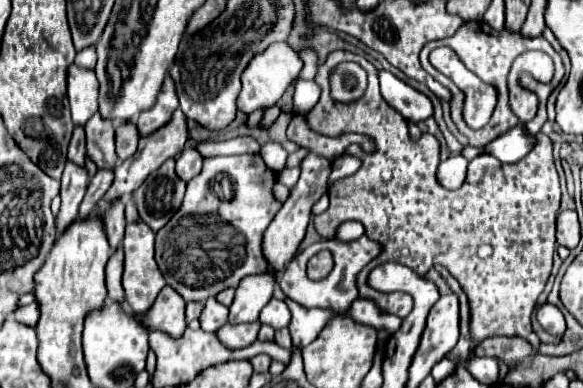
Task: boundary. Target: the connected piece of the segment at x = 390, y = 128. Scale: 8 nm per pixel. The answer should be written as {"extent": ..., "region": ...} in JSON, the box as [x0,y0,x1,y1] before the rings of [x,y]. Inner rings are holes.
{"extent":[305,51,561,351],"region":[[[333,51],[327,55],[325,63],[319,65],[317,75],[315,75],[315,83],[321,89],[321,97],[319,97],[317,105],[309,111],[309,115],[305,115],[309,127],[313,127],[313,131],[317,131],[321,135],[333,135],[333,137],[339,137],[343,133],[365,133],[365,135],[373,137],[375,145],[377,145],[377,151],[373,155],[367,155],[365,151],[361,151],[361,147],[355,147],[355,145],[351,145],[349,151],[345,151],[347,155],[361,159],[363,165],[353,177],[341,179],[335,183],[335,187],[329,189],[329,201],[331,201],[329,209],[323,215],[313,219],[315,231],[325,239],[327,237],[331,239],[335,235],[335,229],[343,221],[355,219],[365,225],[369,239],[381,243],[381,255],[377,255],[359,275],[359,283],[357,283],[359,297],[373,299],[383,311],[405,317],[413,308],[413,298],[403,292],[387,294],[373,291],[373,287],[369,287],[367,279],[365,279],[369,273],[369,267],[377,267],[381,263],[393,261],[393,263],[401,263],[401,265],[413,269],[417,275],[425,277],[427,271],[439,263],[439,265],[447,267],[447,271],[459,281],[461,289],[465,291],[465,295],[469,299],[469,313],[471,313],[469,327],[471,327],[471,339],[475,345],[487,337],[493,337],[493,335],[519,335],[519,337],[527,339],[533,345],[533,349],[537,351],[541,341],[531,329],[531,313],[533,313],[537,297],[541,295],[541,291],[549,279],[549,273],[551,273],[553,251],[555,251],[555,217],[557,217],[559,199],[561,199],[559,177],[555,171],[549,137],[543,133],[537,133],[533,151],[529,151],[529,155],[525,155],[525,159],[511,163],[511,165],[503,165],[501,161],[497,161],[495,157],[489,157],[487,153],[475,157],[469,163],[469,171],[467,171],[467,179],[465,179],[463,187],[457,191],[447,191],[435,179],[435,171],[439,165],[439,141],[429,133],[423,133],[419,139],[413,139],[409,135],[409,123],[403,119],[401,113],[393,111],[393,107],[389,107],[385,103],[385,99],[381,99],[381,93],[377,91],[375,65],[371,65],[365,57],[355,55],[351,51]],[[341,61],[355,61],[369,75],[369,87],[367,87],[365,95],[359,101],[349,103],[349,105],[333,101],[327,91],[327,75]],[[461,197],[463,197],[465,205],[461,211],[457,211],[457,209],[453,209],[451,203],[453,203],[453,199],[461,199]],[[481,243],[489,243],[493,247],[493,251],[477,249]]]}

